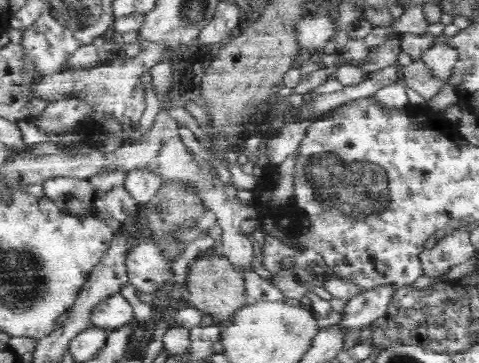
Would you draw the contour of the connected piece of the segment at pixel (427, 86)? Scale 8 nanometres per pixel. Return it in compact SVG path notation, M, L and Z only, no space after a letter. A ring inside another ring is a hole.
M422 58L404 66L401 76L401 83L405 88L419 92L427 101L439 94L439 91L443 90L447 83L437 78Z

